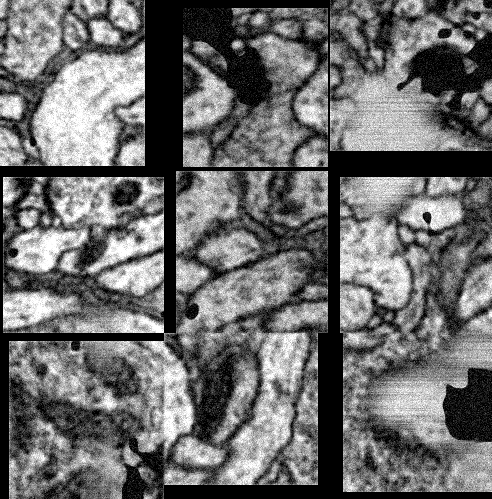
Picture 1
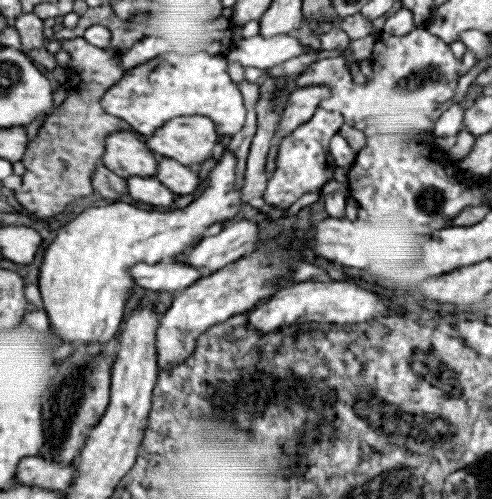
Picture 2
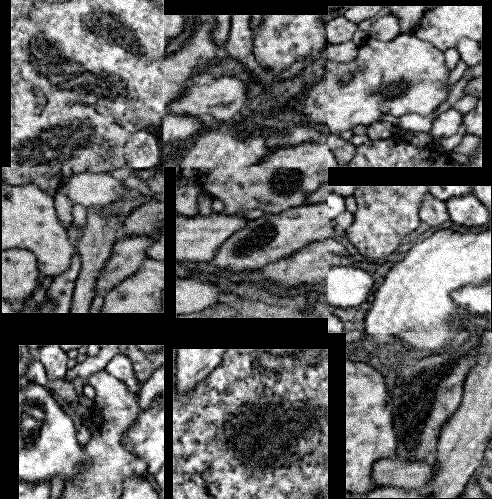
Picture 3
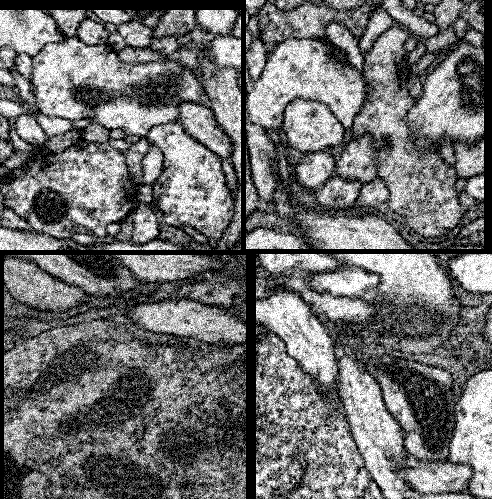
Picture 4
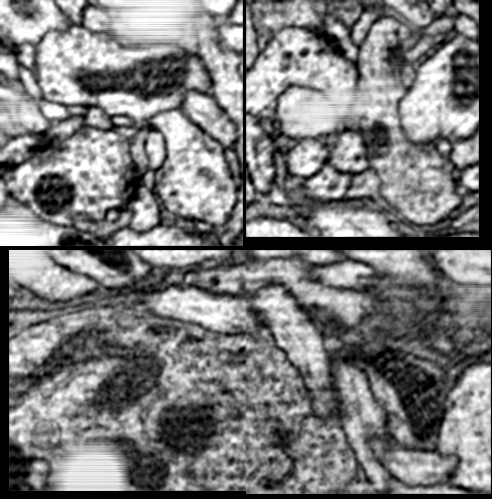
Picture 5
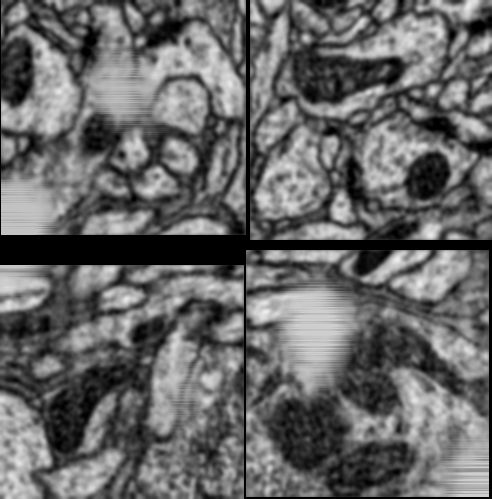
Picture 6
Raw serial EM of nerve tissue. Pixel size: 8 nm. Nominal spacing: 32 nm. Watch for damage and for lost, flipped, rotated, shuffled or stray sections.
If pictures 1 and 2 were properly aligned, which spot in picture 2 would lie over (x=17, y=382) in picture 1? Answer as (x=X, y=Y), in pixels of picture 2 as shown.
(x=336, y=377)

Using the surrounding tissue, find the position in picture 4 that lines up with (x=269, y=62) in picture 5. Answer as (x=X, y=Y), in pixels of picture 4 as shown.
(x=275, y=74)

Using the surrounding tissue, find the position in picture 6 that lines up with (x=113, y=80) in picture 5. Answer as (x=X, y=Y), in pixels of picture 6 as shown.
(x=369, y=73)

